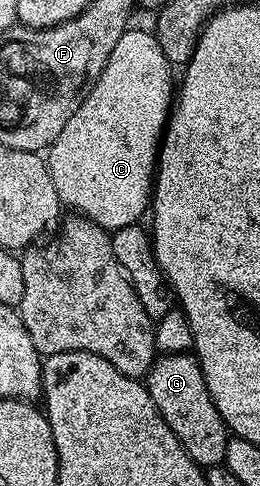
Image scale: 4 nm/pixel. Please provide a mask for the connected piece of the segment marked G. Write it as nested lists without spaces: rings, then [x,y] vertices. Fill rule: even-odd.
[[[160,355],[147,373],[145,383],[161,418],[165,418],[169,430],[177,434],[177,442],[181,442],[185,454],[204,470],[223,464],[229,429],[217,406],[213,406],[209,386],[205,386],[205,374],[194,355]]]

